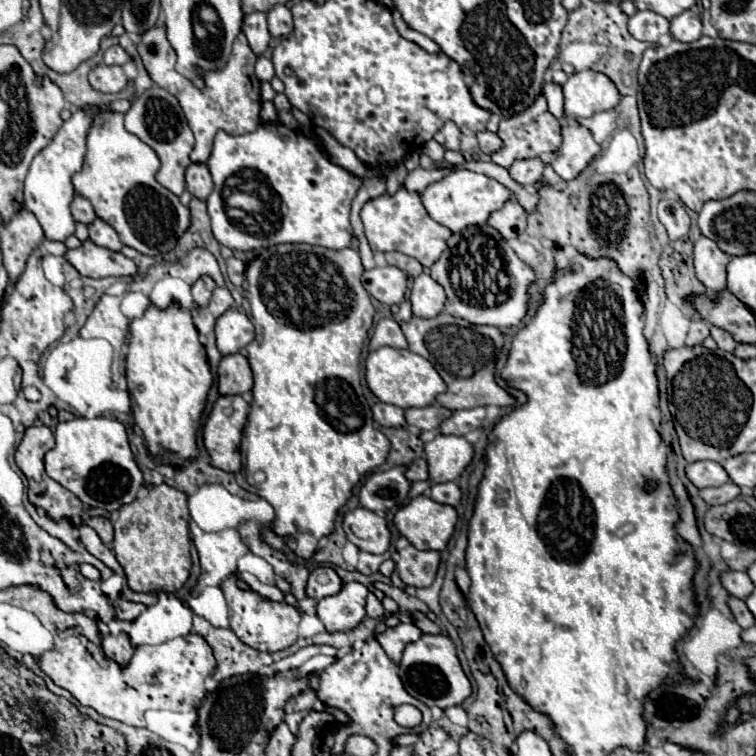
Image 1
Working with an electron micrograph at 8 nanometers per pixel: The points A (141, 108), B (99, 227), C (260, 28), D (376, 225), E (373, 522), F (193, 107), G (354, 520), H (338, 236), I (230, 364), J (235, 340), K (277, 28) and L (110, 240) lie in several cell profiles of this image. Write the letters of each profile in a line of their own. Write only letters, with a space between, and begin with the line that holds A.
A
B L
C
D
E G
F
H
I
J
K

